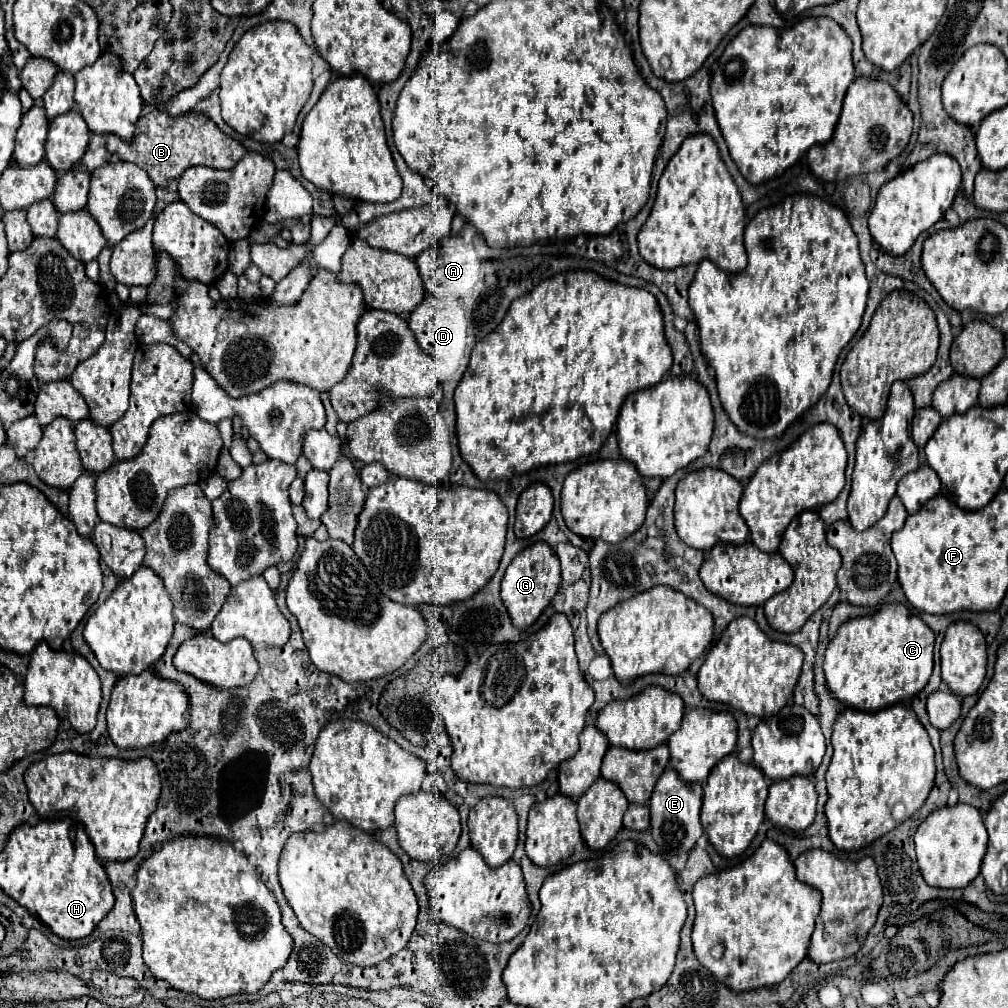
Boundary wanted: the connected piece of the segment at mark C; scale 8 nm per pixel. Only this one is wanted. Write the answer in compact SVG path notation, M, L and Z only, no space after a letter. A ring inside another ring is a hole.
M885 604L877 614L841 624L825 650L825 684L845 706L877 712L919 694L933 674L933 630L903 604Z

